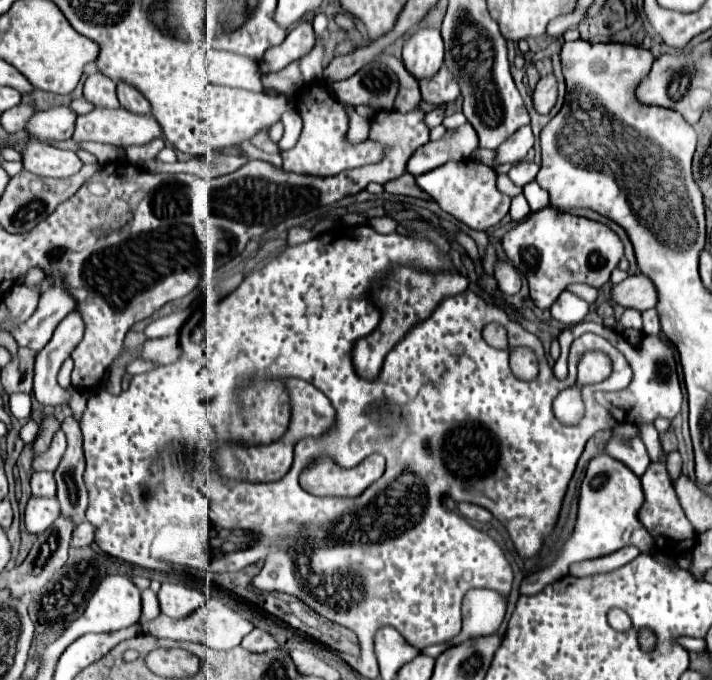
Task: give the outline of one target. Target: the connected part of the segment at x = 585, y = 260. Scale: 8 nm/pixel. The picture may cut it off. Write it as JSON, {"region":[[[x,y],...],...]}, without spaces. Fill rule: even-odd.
{"region":[[[552,207],[530,213],[522,223],[512,227],[512,233],[508,233],[506,239],[514,239],[514,245],[508,247],[508,251],[514,251],[514,267],[528,279],[530,297],[542,311],[550,309],[558,299],[558,295],[572,283],[588,283],[600,289],[610,279],[612,269],[616,269],[618,261],[624,257],[624,245],[608,225],[576,217],[570,213],[560,213]]]}

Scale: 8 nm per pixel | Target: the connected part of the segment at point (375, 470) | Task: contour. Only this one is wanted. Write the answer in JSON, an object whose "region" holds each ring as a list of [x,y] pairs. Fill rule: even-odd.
{"region":[[[379,454],[367,457],[359,467],[344,469],[332,457],[316,457],[300,475],[300,485],[314,495],[356,497],[385,470],[385,459]]]}

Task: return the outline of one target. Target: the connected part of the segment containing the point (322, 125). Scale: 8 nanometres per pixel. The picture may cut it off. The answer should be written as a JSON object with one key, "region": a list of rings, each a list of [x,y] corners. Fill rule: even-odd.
{"region":[[[323,81],[311,83],[311,89],[303,89],[303,96],[296,97],[296,108],[304,119],[304,129],[298,139],[298,143],[282,151],[284,171],[300,173],[300,175],[318,175],[318,177],[332,177],[342,171],[364,167],[370,163],[380,163],[386,155],[386,147],[376,141],[362,141],[362,143],[350,143],[346,139],[348,133],[348,115],[344,107],[329,93],[328,85]]]}

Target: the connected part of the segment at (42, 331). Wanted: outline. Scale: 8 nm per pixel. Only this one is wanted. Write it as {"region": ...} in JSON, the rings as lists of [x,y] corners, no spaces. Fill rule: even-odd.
{"region":[[[48,287],[40,295],[40,303],[34,315],[12,331],[18,347],[28,347],[34,353],[40,353],[42,347],[52,339],[58,323],[70,311],[74,311],[74,299],[70,299],[62,287]]]}

